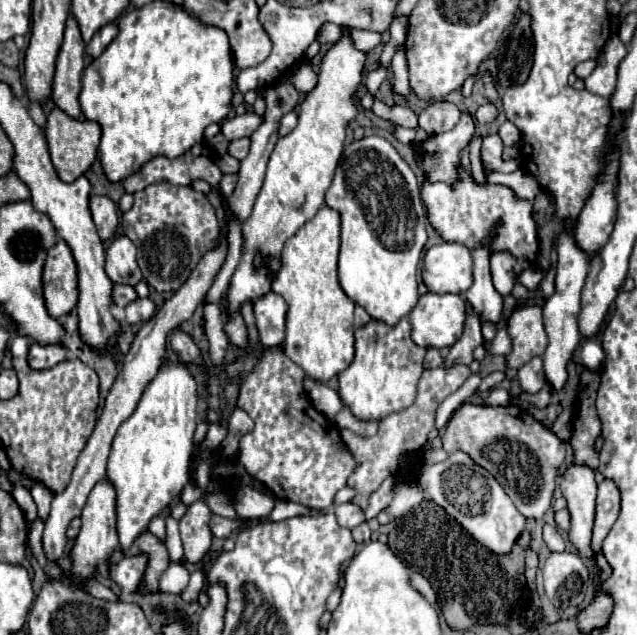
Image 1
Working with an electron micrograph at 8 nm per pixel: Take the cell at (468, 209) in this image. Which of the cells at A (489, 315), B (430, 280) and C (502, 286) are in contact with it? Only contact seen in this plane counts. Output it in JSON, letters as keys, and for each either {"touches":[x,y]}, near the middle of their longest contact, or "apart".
{"A":{"touches":[481,247]},"B":{"touches":[457,242]},"C":{"touches":[510,254]}}

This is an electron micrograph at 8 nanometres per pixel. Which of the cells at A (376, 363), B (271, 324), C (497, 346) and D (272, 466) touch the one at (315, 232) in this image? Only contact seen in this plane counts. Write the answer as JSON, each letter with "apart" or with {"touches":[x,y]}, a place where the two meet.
{"A":{"touches":[353,353]},"B":{"touches":[286,314]},"C":"apart","D":{"touches":[294,362]}}

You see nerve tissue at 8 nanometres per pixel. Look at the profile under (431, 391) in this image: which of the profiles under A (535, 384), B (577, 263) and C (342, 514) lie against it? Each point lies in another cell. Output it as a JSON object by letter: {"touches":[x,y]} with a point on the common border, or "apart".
{"A":"apart","B":"apart","C":{"touches":[358,504]}}

